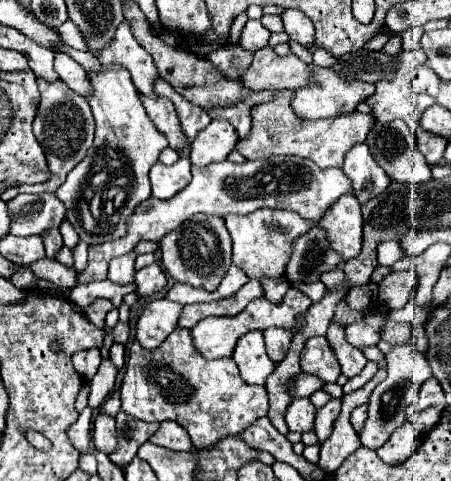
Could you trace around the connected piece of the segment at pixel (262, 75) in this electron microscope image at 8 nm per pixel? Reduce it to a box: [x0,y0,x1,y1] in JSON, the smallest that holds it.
[238,46,310,90]

